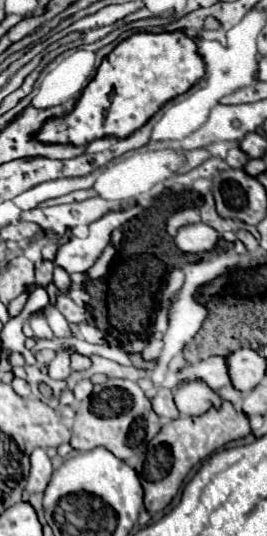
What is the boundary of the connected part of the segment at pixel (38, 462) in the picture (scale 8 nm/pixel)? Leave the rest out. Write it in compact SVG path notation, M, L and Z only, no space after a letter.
M35 449L29 459L31 459L31 473L27 479L27 491L41 493L41 491L45 491L45 487L51 479L51 473L53 473L51 459L45 453L45 449Z

